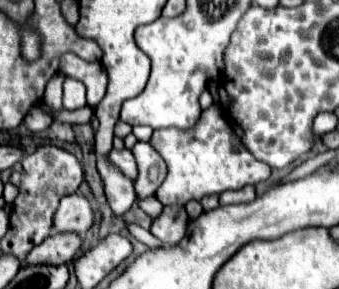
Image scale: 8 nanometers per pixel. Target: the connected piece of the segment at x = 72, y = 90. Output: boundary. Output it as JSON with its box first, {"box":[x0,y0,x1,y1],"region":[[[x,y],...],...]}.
{"box":[64,78,86,110],"region":[[[66,78],[64,80],[64,108],[78,110],[86,106],[86,88],[82,82]]]}

